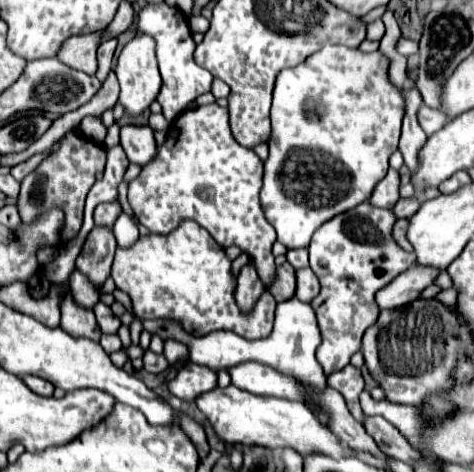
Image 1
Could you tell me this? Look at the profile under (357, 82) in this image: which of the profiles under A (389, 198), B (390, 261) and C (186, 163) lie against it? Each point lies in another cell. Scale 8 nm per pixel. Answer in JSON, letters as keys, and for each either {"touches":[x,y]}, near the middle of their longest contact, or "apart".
{"A":{"touches":[377,184]},"B":{"touches":[333,217]},"C":{"touches":[262,208]}}

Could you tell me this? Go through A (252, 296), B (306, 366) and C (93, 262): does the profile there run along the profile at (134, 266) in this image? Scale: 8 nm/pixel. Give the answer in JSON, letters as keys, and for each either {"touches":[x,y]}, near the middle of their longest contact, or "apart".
{"A":{"touches":[235,299]},"B":{"touches":[216,330]},"C":{"touches":[113,260]}}

